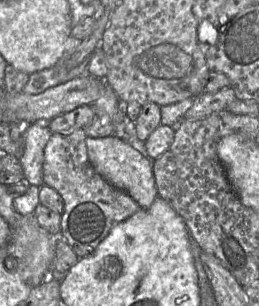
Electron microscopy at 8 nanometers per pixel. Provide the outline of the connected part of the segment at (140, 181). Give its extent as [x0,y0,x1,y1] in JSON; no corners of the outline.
[85,136,158,208]

